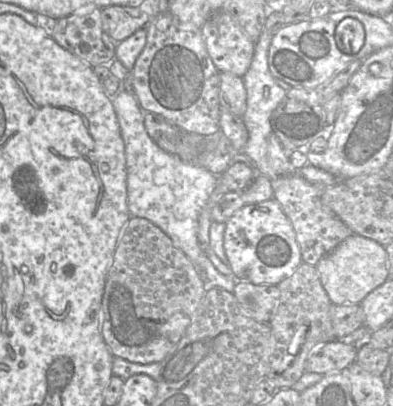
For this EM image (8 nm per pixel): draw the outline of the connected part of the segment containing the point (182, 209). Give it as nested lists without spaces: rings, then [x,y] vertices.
[[[122,88],[111,103],[124,144],[128,206],[131,216],[143,217],[161,228],[201,273],[208,288],[219,287],[233,293],[236,278],[222,275],[207,257],[198,240],[198,219],[217,186],[217,176],[204,167],[183,161],[161,149],[148,135],[144,113],[135,95]]]

